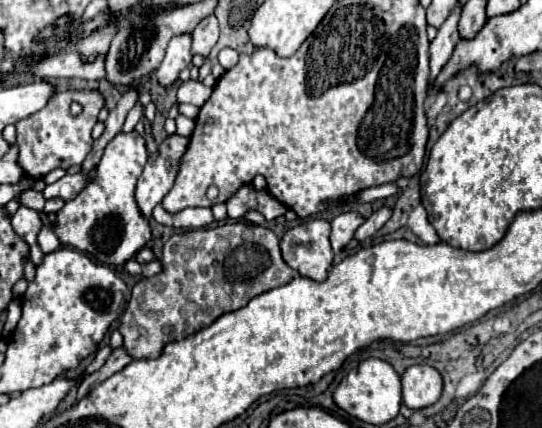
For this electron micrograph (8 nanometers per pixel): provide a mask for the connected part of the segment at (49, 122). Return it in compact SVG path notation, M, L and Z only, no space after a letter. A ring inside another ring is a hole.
M66 90L60 94L54 94L54 98L50 98L50 102L36 114L32 114L30 118L24 118L16 124L16 132L18 132L18 148L20 148L20 156L18 156L18 164L20 168L26 172L26 176L30 176L32 180L44 178L48 172L52 172L54 168L64 168L68 170L74 164L82 164L86 154L92 150L92 128L98 120L98 112L104 108L104 96L100 90ZM72 102L80 102L84 106L80 116L70 116L70 104Z

